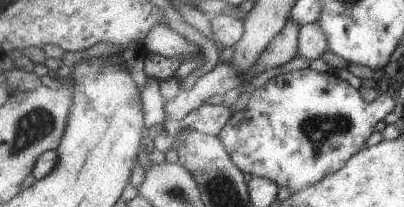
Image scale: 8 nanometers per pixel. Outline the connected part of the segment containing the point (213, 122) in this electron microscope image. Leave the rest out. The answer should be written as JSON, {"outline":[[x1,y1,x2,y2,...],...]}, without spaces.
{"outline":[[205,104,182,121,184,125,212,136,219,136,232,118,232,107]]}

